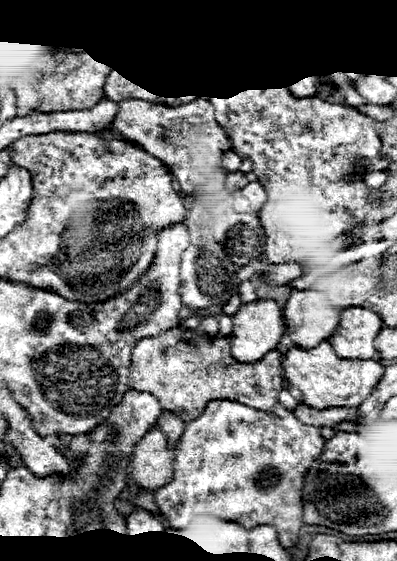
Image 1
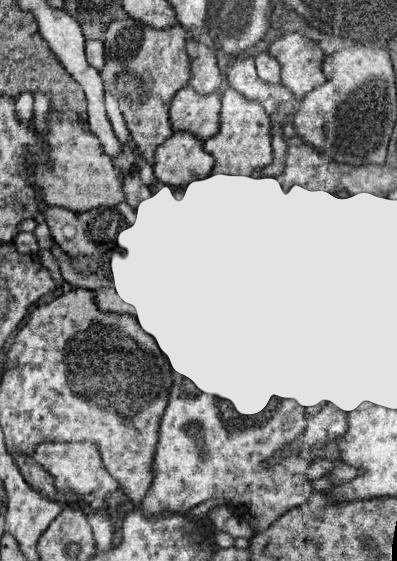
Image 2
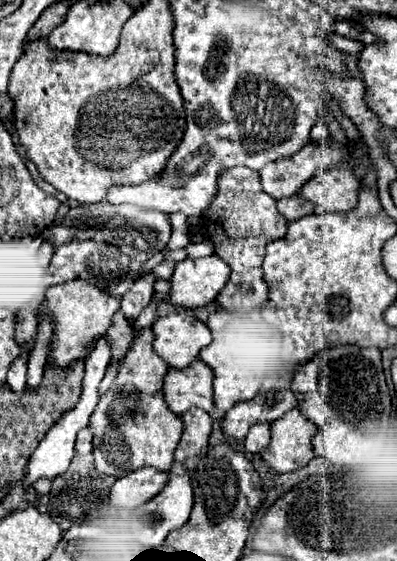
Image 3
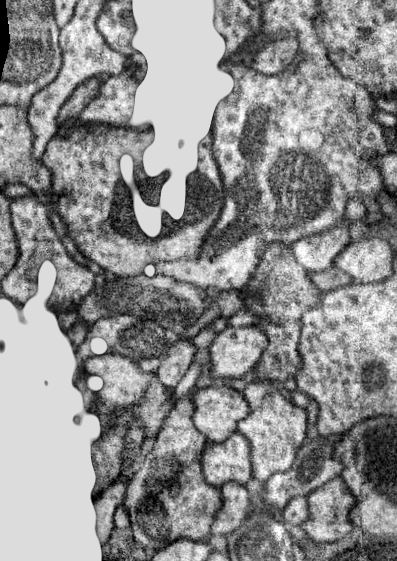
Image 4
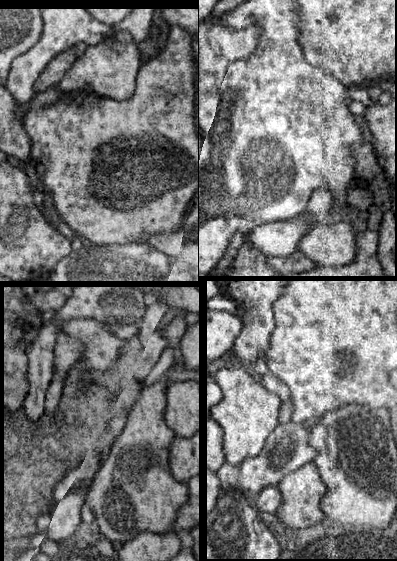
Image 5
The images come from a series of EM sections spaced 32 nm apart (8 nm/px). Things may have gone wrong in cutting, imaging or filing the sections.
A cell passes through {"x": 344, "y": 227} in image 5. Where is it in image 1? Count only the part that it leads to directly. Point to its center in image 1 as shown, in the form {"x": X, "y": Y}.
{"x": 152, "y": 465}

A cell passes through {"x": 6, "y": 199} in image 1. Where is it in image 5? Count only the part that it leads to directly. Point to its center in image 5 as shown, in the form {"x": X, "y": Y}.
{"x": 106, "y": 68}

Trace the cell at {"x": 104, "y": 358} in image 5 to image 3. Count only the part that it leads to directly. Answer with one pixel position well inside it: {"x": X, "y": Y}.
{"x": 81, "y": 312}

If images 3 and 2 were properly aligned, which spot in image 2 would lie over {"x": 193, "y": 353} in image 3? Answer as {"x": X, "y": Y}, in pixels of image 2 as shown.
{"x": 197, "y": 147}

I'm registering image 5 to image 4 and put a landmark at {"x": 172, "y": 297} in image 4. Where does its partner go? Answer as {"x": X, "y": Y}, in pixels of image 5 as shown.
{"x": 147, "y": 266}

